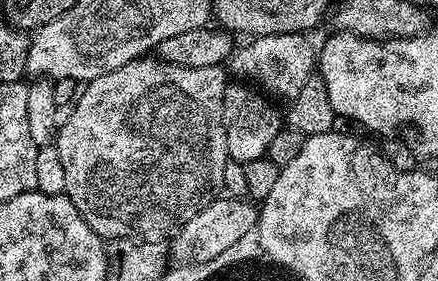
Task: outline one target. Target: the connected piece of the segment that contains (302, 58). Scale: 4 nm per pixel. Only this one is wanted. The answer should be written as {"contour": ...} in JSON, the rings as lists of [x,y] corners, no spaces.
{"contour":[[[280,33],[279,35],[260,35],[249,40],[247,47],[239,46],[228,60],[231,76],[245,77],[253,81],[267,96],[279,95],[283,101],[289,101],[300,93],[304,81],[316,71],[316,51],[310,48],[305,34]]]}

